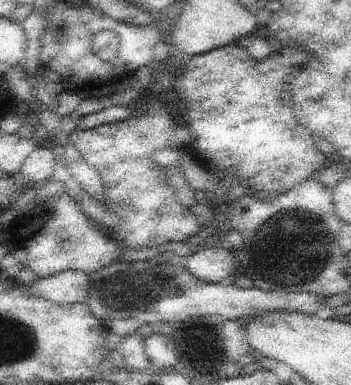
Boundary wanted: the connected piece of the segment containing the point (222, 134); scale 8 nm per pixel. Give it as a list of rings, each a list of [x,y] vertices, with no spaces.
[[[236,42],[185,61],[184,76],[179,78],[176,86],[186,108],[182,123],[194,142],[186,145],[184,151],[197,156],[203,169],[212,173],[226,191],[231,186],[242,184],[250,188],[250,195],[258,200],[272,200],[293,190],[298,183],[315,177],[328,165],[328,160],[334,162],[335,158],[326,156],[316,146],[317,136],[300,126],[294,118],[292,81],[296,74],[300,74],[300,66],[304,66],[308,58],[310,54],[306,50],[277,45],[268,58],[256,60],[247,48],[242,48]]]

